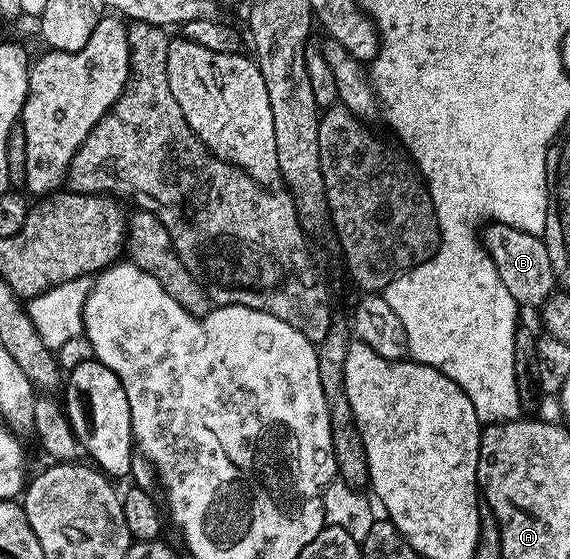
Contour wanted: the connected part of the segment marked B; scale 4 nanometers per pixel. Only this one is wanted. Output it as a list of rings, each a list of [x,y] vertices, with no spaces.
[[[493,221],[484,228],[483,246],[493,259],[503,285],[507,285],[507,293],[511,293],[518,305],[525,306],[526,303],[527,306],[537,309],[554,294],[551,257],[547,257],[545,240],[541,235],[532,235],[529,231],[520,231],[506,223]]]

